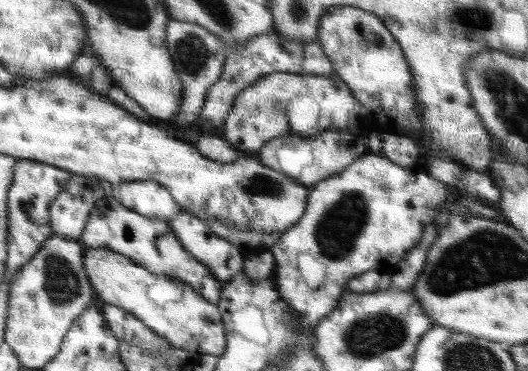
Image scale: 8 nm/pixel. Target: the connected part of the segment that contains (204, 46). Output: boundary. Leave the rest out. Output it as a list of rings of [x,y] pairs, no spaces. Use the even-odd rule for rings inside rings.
[[[173,20],[167,23],[165,39],[172,59],[175,61],[176,71],[184,84],[184,99],[180,113],[169,120],[174,125],[179,123],[181,127],[187,127],[199,117],[204,101],[208,97],[208,91],[220,81],[221,74],[224,73],[225,58],[230,52],[219,36],[198,23]]]

